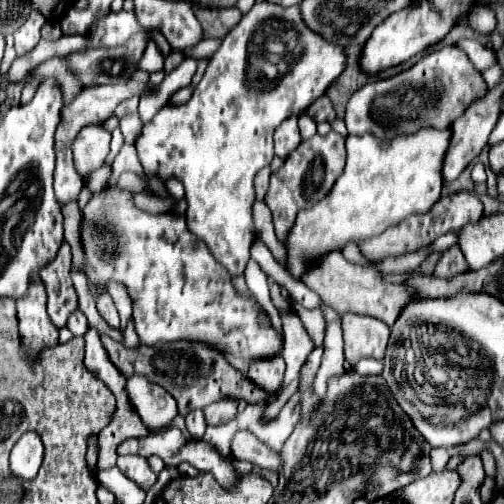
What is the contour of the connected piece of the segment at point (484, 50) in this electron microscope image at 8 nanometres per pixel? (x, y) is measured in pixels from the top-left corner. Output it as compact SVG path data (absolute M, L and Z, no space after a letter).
M463 38L463 40L457 42L457 46L461 46L469 54L469 58L473 60L473 64L479 70L487 70L489 66L493 66L497 62L495 48L489 48L485 44L481 44L479 40L467 40L467 38Z

